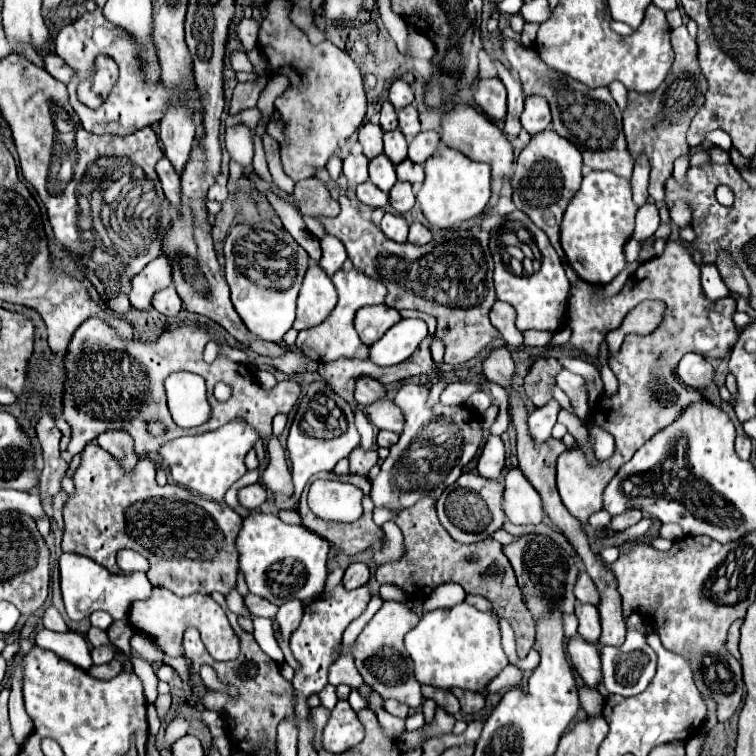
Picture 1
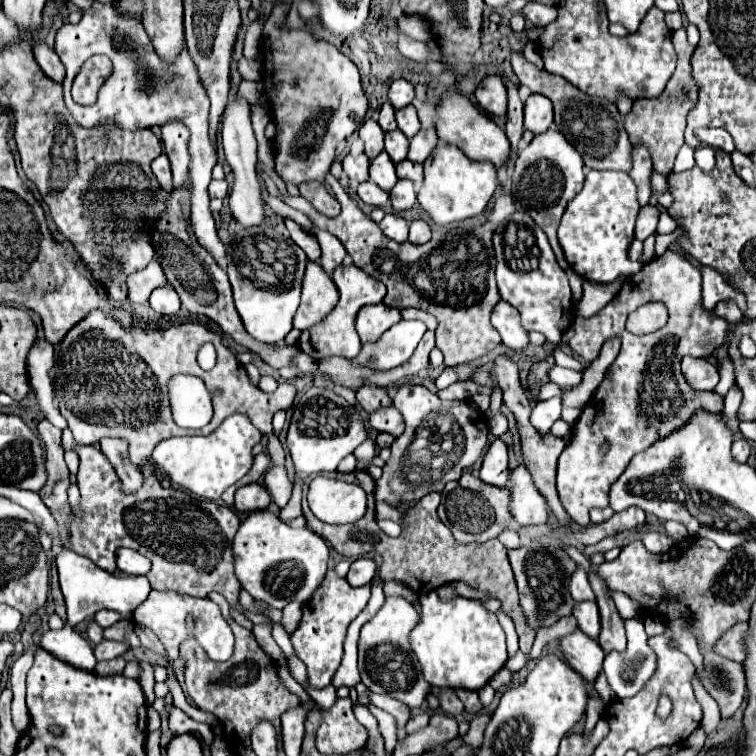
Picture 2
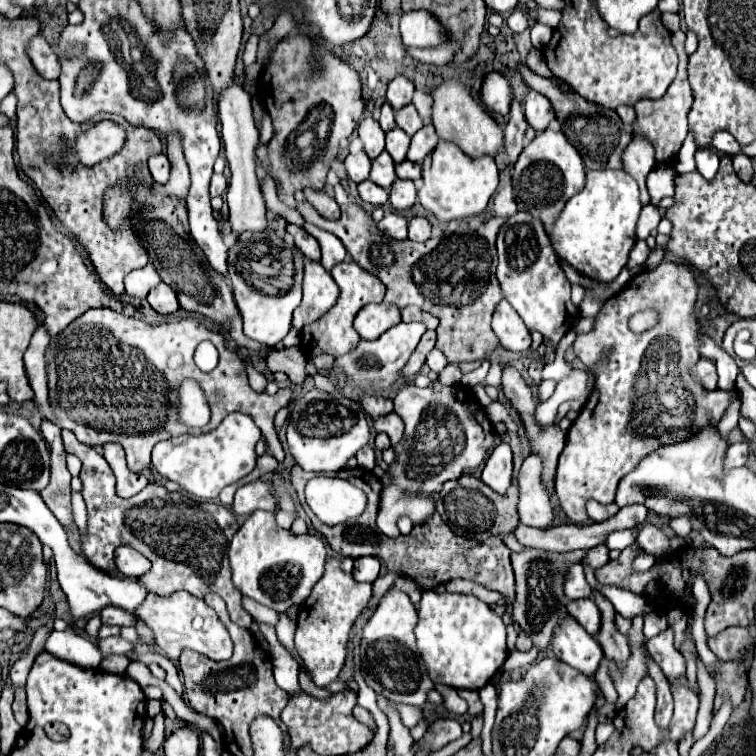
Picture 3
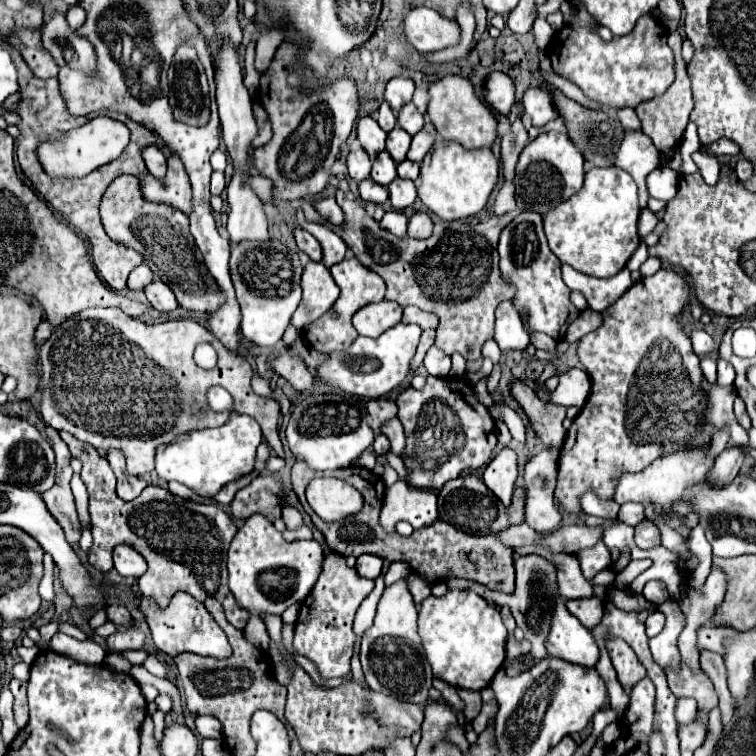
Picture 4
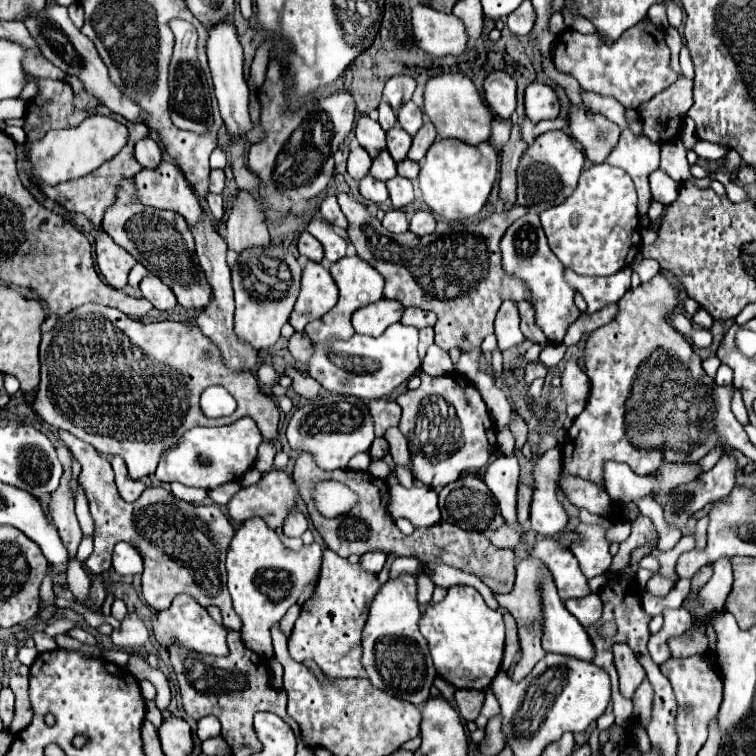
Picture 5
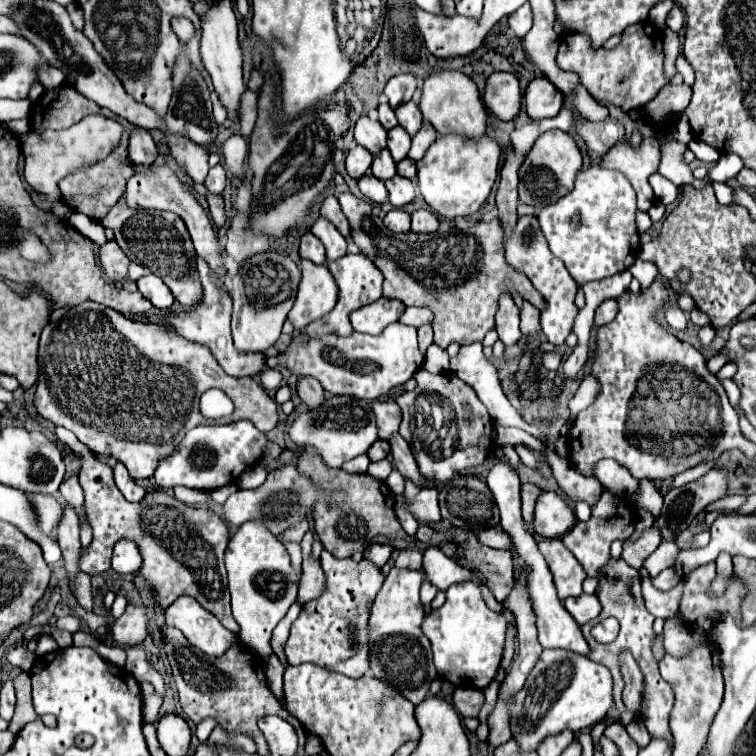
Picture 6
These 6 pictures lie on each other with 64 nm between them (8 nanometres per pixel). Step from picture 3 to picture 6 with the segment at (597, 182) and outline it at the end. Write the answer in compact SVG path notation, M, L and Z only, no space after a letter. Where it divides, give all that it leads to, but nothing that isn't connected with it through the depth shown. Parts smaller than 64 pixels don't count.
M592 166L576 176L574 190L540 210L538 222L550 250L566 264L570 276L582 286L624 272L638 256L640 240L634 224L636 194L620 172Z

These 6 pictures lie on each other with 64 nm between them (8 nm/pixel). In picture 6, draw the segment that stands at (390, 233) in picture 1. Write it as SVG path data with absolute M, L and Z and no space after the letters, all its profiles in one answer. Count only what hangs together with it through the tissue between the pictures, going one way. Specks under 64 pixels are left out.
M392 210L386 214L384 218L384 226L392 232L408 232L410 230L410 214L406 214L404 210Z

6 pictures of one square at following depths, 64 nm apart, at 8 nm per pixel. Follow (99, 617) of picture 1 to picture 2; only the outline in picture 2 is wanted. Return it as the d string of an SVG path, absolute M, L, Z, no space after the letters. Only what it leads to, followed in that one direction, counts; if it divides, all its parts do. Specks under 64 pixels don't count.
M100 610L96 616L94 616L94 620L102 626L102 628L108 628L108 626L112 626L112 624L116 624L116 622L120 622L120 620L124 620L118 612L112 612L112 610Z

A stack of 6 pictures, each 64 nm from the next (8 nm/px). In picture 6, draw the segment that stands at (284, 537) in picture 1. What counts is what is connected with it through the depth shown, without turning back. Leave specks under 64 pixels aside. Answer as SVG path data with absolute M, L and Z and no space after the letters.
M242 524L230 538L226 548L228 590L232 596L232 614L240 626L240 640L244 648L260 658L272 654L270 636L276 624L284 618L290 604L296 600L298 574L290 566L290 556L282 542L264 528L264 524Z

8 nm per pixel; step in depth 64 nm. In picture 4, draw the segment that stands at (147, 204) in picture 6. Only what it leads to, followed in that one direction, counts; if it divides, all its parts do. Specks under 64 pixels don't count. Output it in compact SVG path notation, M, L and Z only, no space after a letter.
M176 154L168 158L168 170L164 178L152 178L152 174L142 178L142 196L148 202L178 208L186 216L192 214L190 180Z

